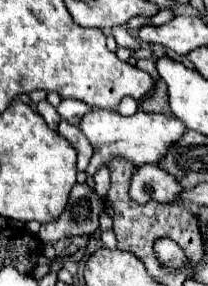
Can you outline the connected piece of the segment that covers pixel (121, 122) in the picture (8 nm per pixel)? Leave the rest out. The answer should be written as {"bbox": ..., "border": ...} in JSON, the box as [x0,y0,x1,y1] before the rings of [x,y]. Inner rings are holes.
{"bbox":[77,110,186,184],"border":[[[92,110],[82,118],[78,128],[84,132],[84,136],[94,148],[94,158],[90,160],[88,170],[77,173],[77,182],[80,184],[86,183],[88,176],[94,176],[102,166],[108,166],[114,158],[128,160],[136,166],[154,164],[158,162],[158,158],[162,158],[166,146],[170,146],[170,142],[176,142],[186,132],[186,126],[182,126],[182,122],[178,122],[174,116],[136,112],[134,116],[126,118],[114,110]]]}

